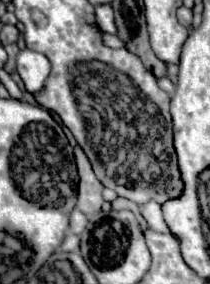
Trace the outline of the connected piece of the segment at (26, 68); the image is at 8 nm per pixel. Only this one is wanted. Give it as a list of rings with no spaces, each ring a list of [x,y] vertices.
[[[21,49],[17,53],[17,71],[25,83],[25,89],[29,93],[37,93],[43,89],[45,79],[49,77],[51,63],[43,53],[37,53],[31,49]]]

